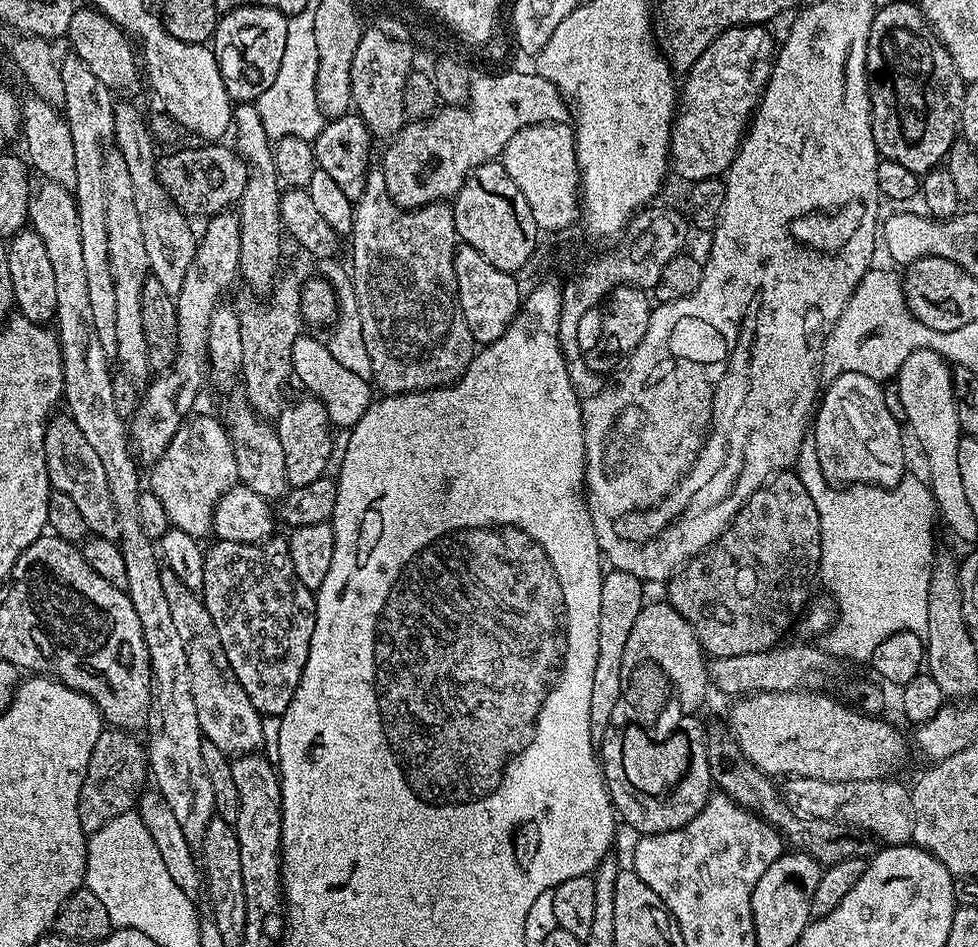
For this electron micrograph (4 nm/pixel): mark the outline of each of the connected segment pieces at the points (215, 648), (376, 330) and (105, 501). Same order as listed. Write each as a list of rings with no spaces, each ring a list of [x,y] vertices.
[[[161,567],[160,577],[162,590],[166,590],[166,602],[170,602],[174,626],[186,646],[190,666],[190,694],[194,694],[194,710],[198,714],[202,736],[214,742],[229,758],[259,753],[264,744],[265,721],[254,702],[246,698],[246,690],[242,690],[236,675],[228,669],[228,660],[218,642],[218,630],[214,630],[214,622],[203,599],[191,592],[169,568]]]
[[[372,170],[366,178],[364,193],[354,201],[352,216],[350,273],[375,387],[380,387],[384,394],[399,394],[455,384],[470,366],[474,341],[458,298],[458,278],[454,274],[458,237],[451,207],[441,202],[421,208],[400,208],[386,190],[383,171]]]
[[[67,414],[53,415],[44,428],[44,457],[48,467],[48,483],[55,491],[70,497],[78,506],[78,514],[86,522],[89,533],[107,540],[116,540],[120,535],[120,523],[116,520],[114,498],[110,498],[110,482],[106,482],[106,469],[91,448],[82,430]]]

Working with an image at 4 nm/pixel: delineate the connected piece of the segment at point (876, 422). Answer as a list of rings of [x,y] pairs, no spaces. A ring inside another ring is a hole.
[[[847,372],[831,377],[828,389],[823,389],[814,412],[814,423],[810,428],[810,442],[818,454],[818,466],[833,486],[853,484],[877,484],[880,488],[892,489],[904,475],[904,440],[900,437],[902,424],[894,419],[885,405],[881,381],[866,378],[866,374]]]

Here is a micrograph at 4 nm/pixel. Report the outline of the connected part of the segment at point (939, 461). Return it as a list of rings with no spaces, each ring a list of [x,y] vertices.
[[[919,348],[902,362],[894,383],[901,394],[907,427],[912,427],[914,435],[920,439],[920,448],[928,455],[928,464],[936,476],[958,477],[958,442],[961,430],[956,409],[956,390],[952,384],[952,371],[949,361],[934,350]]]

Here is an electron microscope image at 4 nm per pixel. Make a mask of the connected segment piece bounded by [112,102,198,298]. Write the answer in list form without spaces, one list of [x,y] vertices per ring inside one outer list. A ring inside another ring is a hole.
[[[113,103],[115,147],[120,149],[122,158],[126,158],[126,167],[130,169],[130,182],[134,186],[134,206],[138,206],[138,218],[142,218],[142,239],[146,241],[146,258],[151,279],[162,282],[166,294],[174,298],[182,289],[186,272],[195,260],[198,236],[192,233],[189,217],[177,207],[171,196],[165,191],[156,176],[158,151],[152,145],[153,135],[144,126],[144,116],[135,108],[135,103]]]

